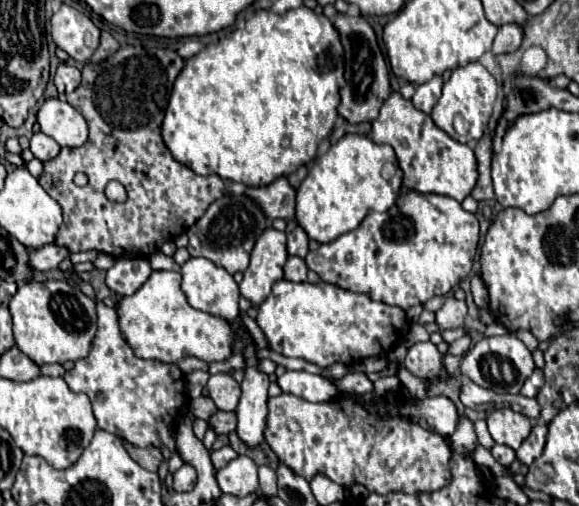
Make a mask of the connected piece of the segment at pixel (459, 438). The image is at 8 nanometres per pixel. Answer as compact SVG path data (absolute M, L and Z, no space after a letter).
M459 417L457 431L449 437L449 441L451 441L451 449L463 457L471 457L471 451L479 445L473 423L467 417Z

